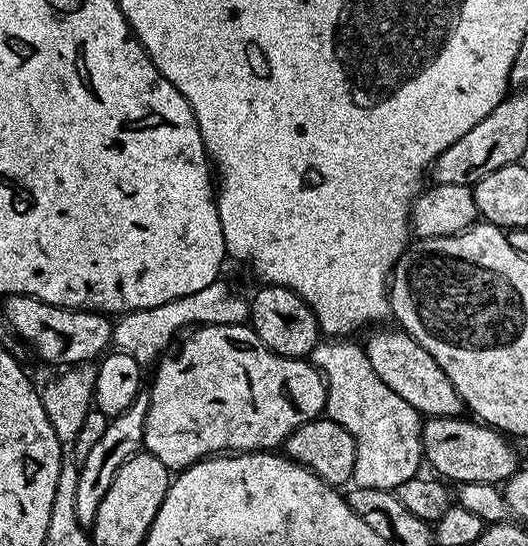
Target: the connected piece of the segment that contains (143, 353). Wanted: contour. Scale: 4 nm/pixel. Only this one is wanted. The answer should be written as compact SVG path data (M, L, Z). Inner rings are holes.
M223 283L210 284L205 286L205 290L197 290L197 294L185 294L173 302L165 302L165 306L122 313L111 329L112 345L118 351L137 358L139 364L151 366L160 355L159 348L165 347L182 328L205 324L247 324L251 314L250 303Z

